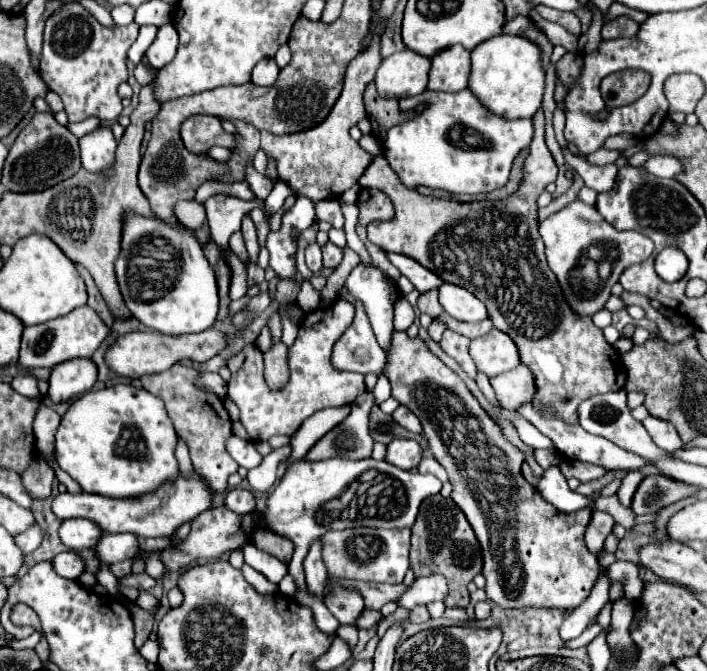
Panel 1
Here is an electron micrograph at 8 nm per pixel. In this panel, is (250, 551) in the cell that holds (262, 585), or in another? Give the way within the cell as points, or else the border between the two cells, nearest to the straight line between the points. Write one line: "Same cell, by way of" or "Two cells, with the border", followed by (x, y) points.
Two cells, with the border (245, 565), (257, 570), (268, 578), (270, 582), (278, 585)

